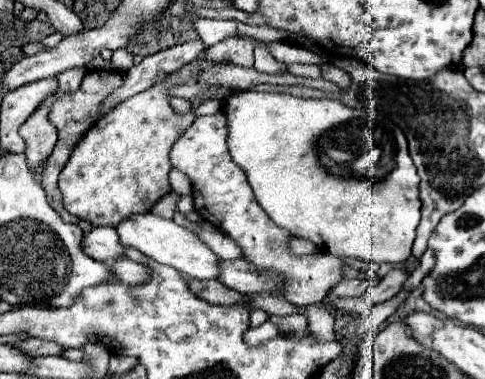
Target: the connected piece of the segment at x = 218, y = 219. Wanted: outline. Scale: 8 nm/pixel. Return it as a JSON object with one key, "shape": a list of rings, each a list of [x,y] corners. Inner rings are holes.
{"shape":[[[223,113],[197,117],[193,125],[187,127],[187,131],[175,141],[171,149],[171,163],[191,179],[195,211],[203,221],[209,221],[235,239],[243,249],[245,259],[255,267],[285,275],[283,297],[289,303],[299,307],[321,303],[329,289],[343,279],[343,269],[347,263],[341,257],[333,257],[329,253],[297,257],[289,251],[289,233],[265,215],[261,205],[255,201],[245,171],[231,159],[227,151],[227,119]]]}

